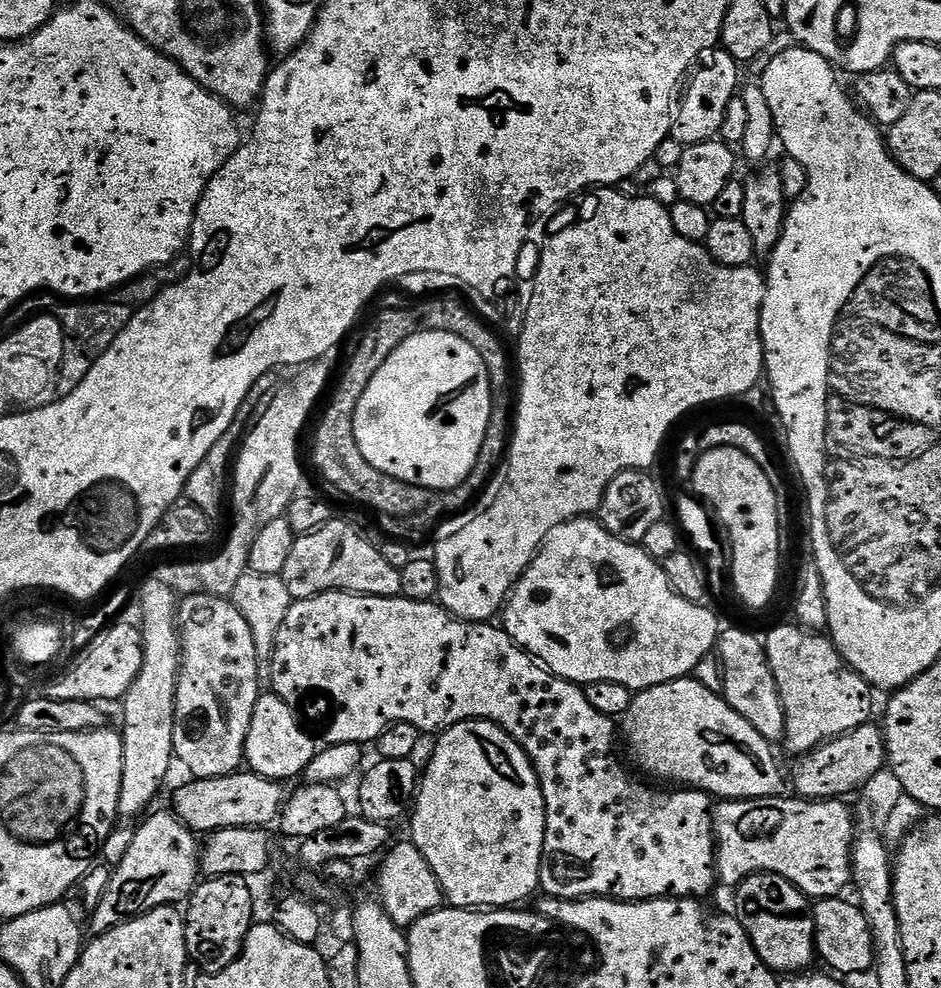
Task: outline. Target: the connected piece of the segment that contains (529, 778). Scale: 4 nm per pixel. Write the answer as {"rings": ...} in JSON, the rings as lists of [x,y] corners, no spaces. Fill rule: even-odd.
{"rings":[[[464,720],[445,732],[439,733],[436,749],[428,760],[428,769],[423,769],[420,778],[420,787],[416,793],[414,807],[411,809],[412,836],[411,843],[430,862],[430,870],[438,878],[438,882],[444,891],[444,899],[451,907],[470,908],[473,910],[508,910],[513,906],[520,906],[527,896],[535,897],[540,888],[540,863],[544,853],[544,835],[546,834],[546,810],[544,799],[540,789],[540,779],[532,765],[532,759],[522,750],[522,746],[499,724],[493,724],[491,720]]]}

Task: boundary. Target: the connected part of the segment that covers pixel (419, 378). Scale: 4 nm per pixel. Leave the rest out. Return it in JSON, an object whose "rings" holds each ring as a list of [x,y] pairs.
{"rings":[[[417,330],[410,338],[406,338],[406,342],[402,342],[402,346],[398,346],[398,350],[394,350],[394,354],[390,354],[390,358],[386,358],[386,362],[382,362],[382,370],[378,370],[374,378],[370,378],[370,386],[366,386],[366,394],[362,394],[362,399],[358,402],[358,410],[354,410],[354,438],[358,442],[358,450],[362,450],[362,458],[366,458],[370,466],[382,470],[382,474],[390,478],[398,478],[402,482],[410,482],[419,488],[426,488],[432,494],[436,492],[447,494],[452,489],[460,488],[474,470],[481,456],[482,446],[488,440],[486,430],[491,422],[492,406],[492,380],[488,377],[486,362],[482,362],[478,350],[470,346],[470,342],[458,338],[458,334]]]}

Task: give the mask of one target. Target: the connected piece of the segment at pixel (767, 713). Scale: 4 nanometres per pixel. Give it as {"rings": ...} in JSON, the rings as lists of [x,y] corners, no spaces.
{"rings":[[[725,627],[716,641],[714,652],[720,662],[720,673],[724,683],[722,695],[725,702],[735,712],[742,714],[742,718],[746,718],[746,722],[750,722],[750,726],[754,726],[754,730],[762,734],[762,738],[770,742],[783,741],[784,711],[763,639],[744,628]]]}

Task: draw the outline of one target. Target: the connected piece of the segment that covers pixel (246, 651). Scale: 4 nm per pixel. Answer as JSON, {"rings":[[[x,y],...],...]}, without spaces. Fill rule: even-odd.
{"rings":[[[197,591],[197,596],[188,596],[178,604],[178,631],[180,634],[180,677],[178,678],[178,690],[176,691],[176,713],[174,714],[174,750],[175,759],[180,760],[192,771],[193,777],[201,780],[209,780],[215,776],[230,776],[244,764],[244,747],[246,746],[246,734],[250,730],[250,718],[254,718],[254,706],[262,695],[262,685],[258,678],[258,660],[256,659],[256,643],[254,634],[250,630],[250,622],[242,618],[231,599],[222,596],[210,596],[207,592]]]}

